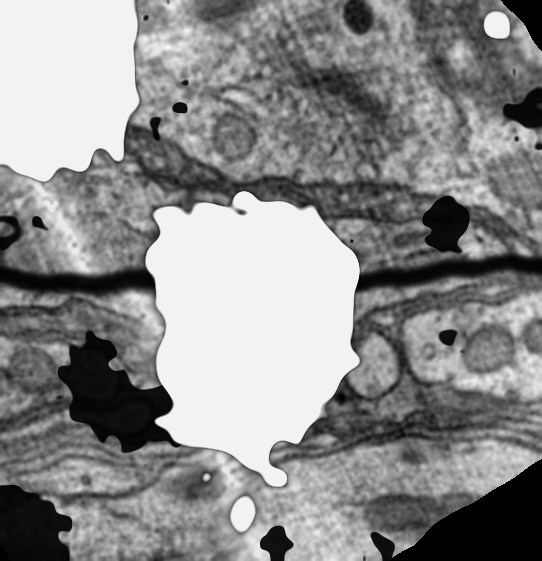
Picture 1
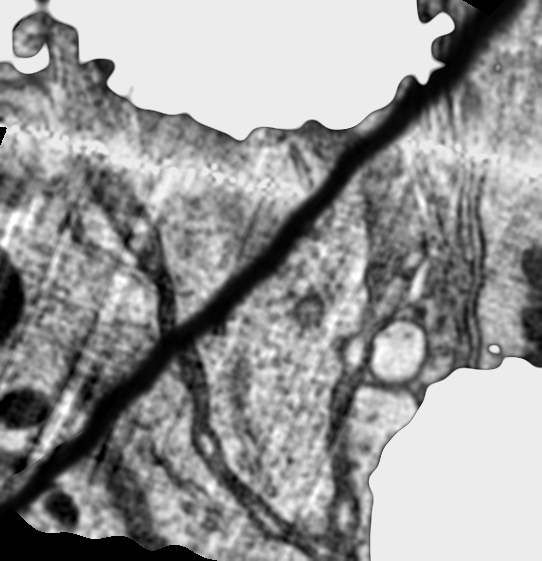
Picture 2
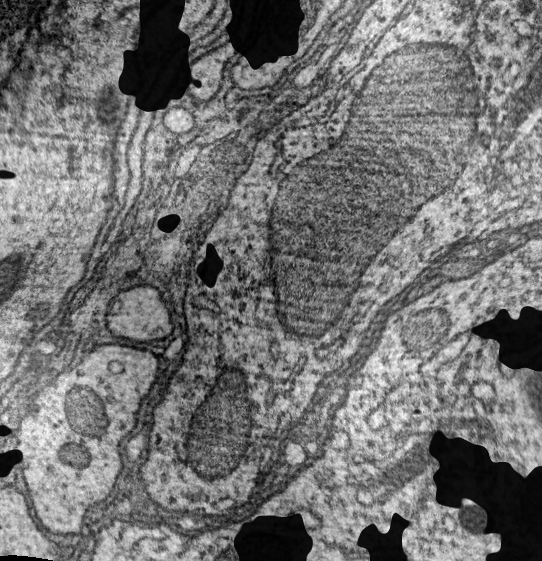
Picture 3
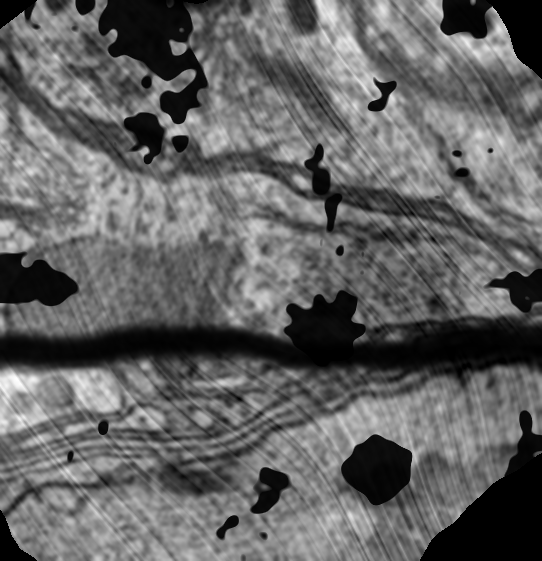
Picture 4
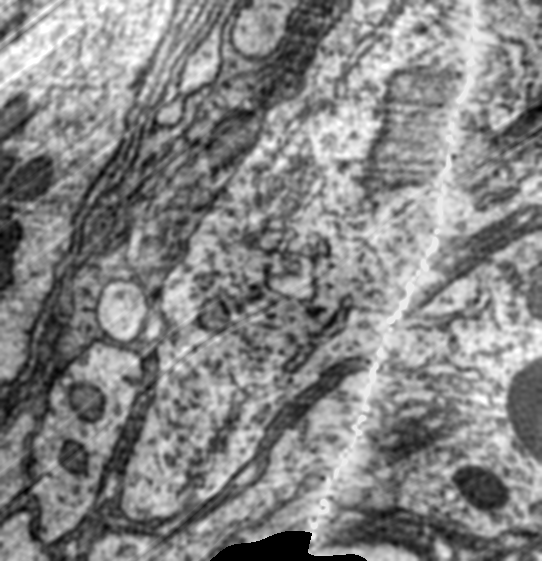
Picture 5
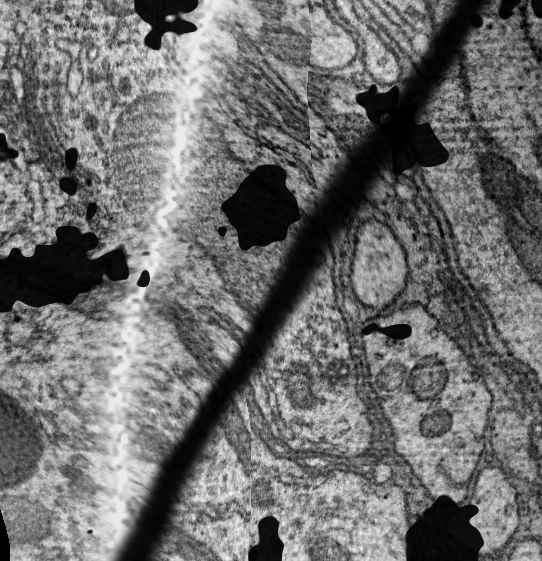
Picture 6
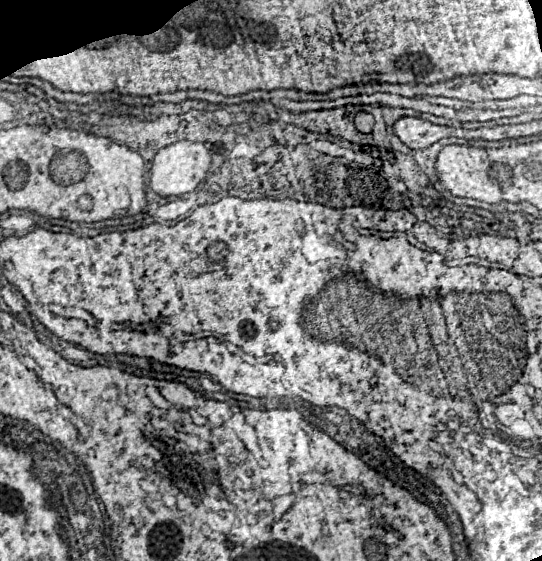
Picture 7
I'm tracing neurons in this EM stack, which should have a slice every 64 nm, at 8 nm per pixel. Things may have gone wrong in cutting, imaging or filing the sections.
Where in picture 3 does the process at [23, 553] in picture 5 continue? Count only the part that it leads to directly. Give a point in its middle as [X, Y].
[16, 543]

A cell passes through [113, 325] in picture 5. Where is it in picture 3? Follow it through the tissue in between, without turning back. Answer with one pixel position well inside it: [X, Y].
[140, 317]

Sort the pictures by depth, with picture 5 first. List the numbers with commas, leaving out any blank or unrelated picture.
5, 2, 7, 4, 6, 1, 3

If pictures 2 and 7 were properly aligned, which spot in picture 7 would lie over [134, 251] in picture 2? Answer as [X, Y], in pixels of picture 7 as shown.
[324, 430]

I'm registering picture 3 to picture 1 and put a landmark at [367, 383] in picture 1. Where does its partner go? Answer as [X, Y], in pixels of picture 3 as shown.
[127, 304]

